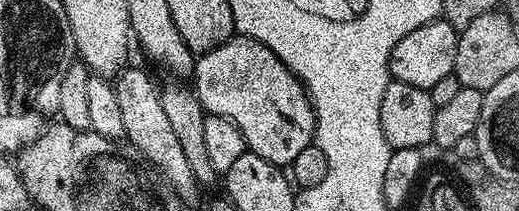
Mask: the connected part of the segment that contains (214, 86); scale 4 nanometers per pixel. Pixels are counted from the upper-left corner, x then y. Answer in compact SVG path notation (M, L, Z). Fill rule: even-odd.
M238 34L225 41L221 46L217 46L213 50L202 53L195 61L195 70L193 73L193 91L195 96L201 102L204 113L220 116L221 118L229 118L229 122L233 122L241 130L241 134L245 138L248 149L256 152L261 158L265 158L270 164L278 164L280 166L290 165L293 158L297 158L297 154L301 154L301 150L305 150L305 146L313 143L315 138L315 112L311 108L311 99L307 97L307 90L303 87L302 80L298 80L286 66L281 62L281 58L277 58L277 54L273 54L273 50L269 50L265 46L261 46L261 42L251 40L247 36Z

